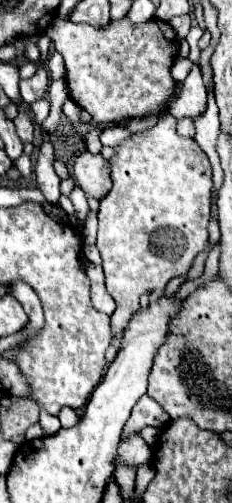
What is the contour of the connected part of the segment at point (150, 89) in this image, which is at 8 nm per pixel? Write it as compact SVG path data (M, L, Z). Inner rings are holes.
M56 17L48 25L46 35L64 57L70 97L90 113L92 123L110 123L154 113L176 85L170 67L178 55L178 35L160 19L132 25L124 17L110 21L106 29L96 29Z

